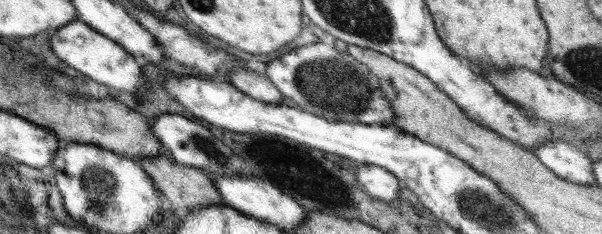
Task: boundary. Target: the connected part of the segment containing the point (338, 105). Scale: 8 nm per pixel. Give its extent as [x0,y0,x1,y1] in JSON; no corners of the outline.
[264,41,395,125]

